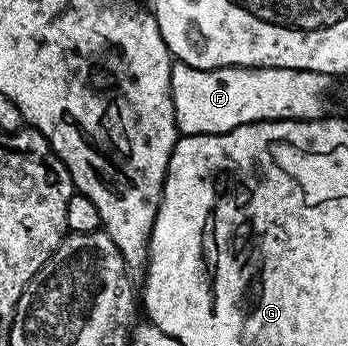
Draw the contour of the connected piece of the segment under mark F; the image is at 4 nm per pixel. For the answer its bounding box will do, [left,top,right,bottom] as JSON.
[170,61,331,136]

